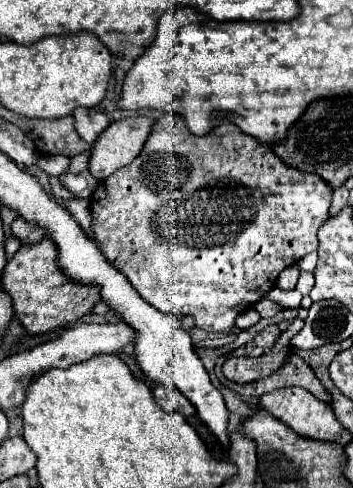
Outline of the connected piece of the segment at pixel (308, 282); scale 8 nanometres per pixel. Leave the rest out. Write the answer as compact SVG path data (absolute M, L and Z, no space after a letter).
M301 271L301 275L299 275L299 281L297 281L297 287L295 287L295 289L297 289L301 295L309 295L311 287L313 287L313 273Z

